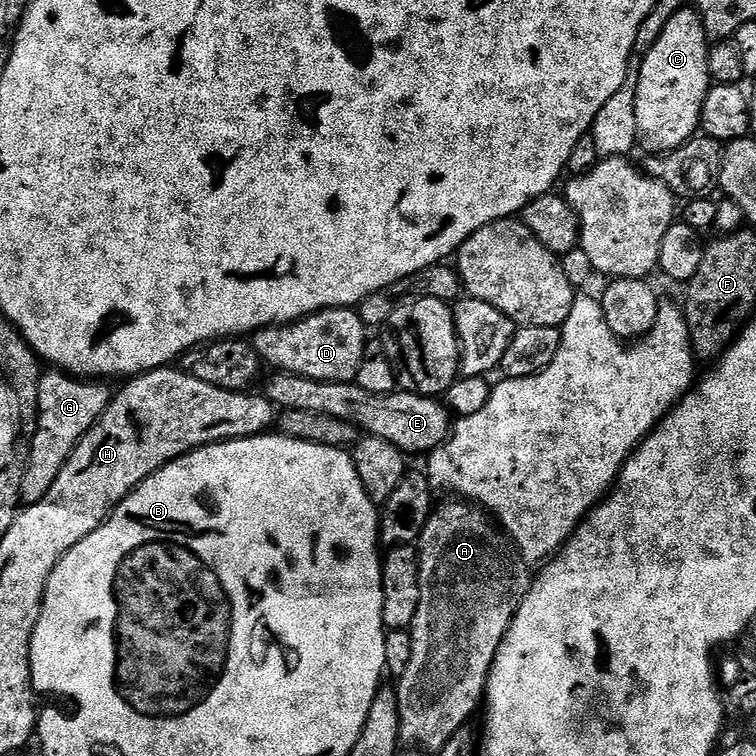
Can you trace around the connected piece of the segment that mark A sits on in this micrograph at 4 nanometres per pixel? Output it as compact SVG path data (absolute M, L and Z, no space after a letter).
M456 502L460 504L444 504L435 509L432 517L426 522L418 541L418 551L420 554L420 597L418 598L418 610L416 617L410 629L412 641L414 642L414 651L410 657L410 667L406 669L406 674L398 677L398 683L395 685L398 706L396 715L398 717L398 736L401 741L413 744L416 748L425 748L432 754L439 754L442 746L454 738L458 729L465 727L469 723L468 719L476 712L476 707L483 705L486 700L488 690L488 675L492 669L494 658L504 641L504 635L512 625L512 619L516 616L518 606L526 598L529 588L532 587L534 579L530 571L530 565L527 560L521 556L520 551L516 549L515 544L504 535L503 531L494 523L493 517L485 512L479 506L473 506L468 502Z

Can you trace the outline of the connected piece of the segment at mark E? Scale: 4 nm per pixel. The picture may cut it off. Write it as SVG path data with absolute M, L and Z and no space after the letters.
M276 372L268 381L263 381L262 394L277 409L311 410L314 414L326 414L330 418L342 418L350 422L361 433L377 436L405 454L434 451L439 444L448 439L453 427L454 416L439 399L430 396L419 396L416 392L397 390L390 396L375 396L362 390L355 382L318 382L314 378L302 378L289 372Z

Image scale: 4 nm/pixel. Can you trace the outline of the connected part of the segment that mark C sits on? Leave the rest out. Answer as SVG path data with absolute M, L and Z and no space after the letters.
M680 8L666 22L662 30L662 38L654 42L650 51L643 53L638 74L638 90L636 91L636 117L638 118L638 134L636 139L641 149L648 154L673 152L688 143L697 135L702 114L702 102L706 102L706 94L713 87L712 75L708 69L708 49L710 41L704 28L702 18L694 8Z

